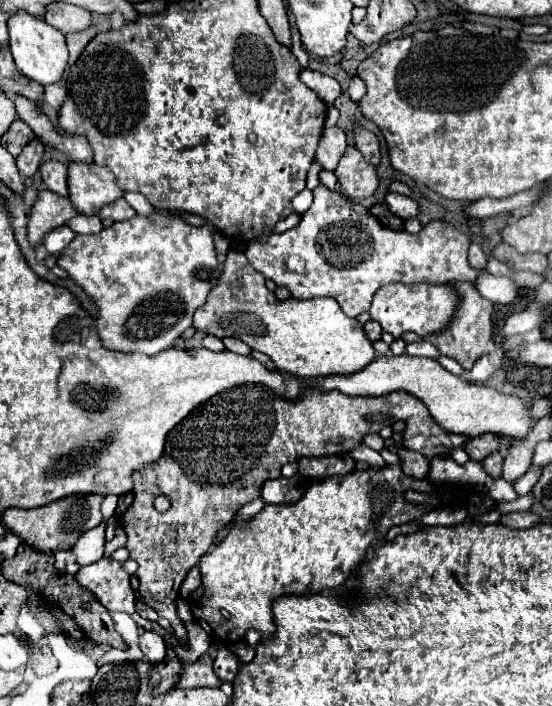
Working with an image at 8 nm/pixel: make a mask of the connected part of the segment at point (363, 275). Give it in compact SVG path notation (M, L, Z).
M324 186L314 188L314 202L302 214L298 226L276 234L272 232L266 240L254 240L246 246L244 254L254 270L264 278L284 286L298 300L310 300L318 296L330 296L340 302L342 312L348 318L356 318L366 312L372 304L372 296L378 288L388 282L476 282L476 276L482 270L476 270L468 264L468 246L470 236L458 230L454 224L444 220L430 220L418 234L408 234L406 230L384 228L362 204L352 204L346 196L332 192Z

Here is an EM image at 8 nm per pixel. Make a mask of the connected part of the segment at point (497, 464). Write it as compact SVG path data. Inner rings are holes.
M486 458L486 460L482 460L482 466L492 478L496 478L502 472L502 462L504 462L504 458Z

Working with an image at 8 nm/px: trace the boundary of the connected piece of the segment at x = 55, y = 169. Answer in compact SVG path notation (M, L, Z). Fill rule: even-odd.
M48 160L40 166L42 172L42 182L48 190L60 194L60 196L68 196L68 184L66 184L66 164L62 162L54 162Z

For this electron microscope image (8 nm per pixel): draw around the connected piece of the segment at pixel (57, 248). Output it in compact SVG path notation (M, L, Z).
M58 226L56 230L50 230L46 236L44 236L44 248L48 250L48 254L54 254L58 256L72 240L74 240L74 232L68 228L68 226Z

